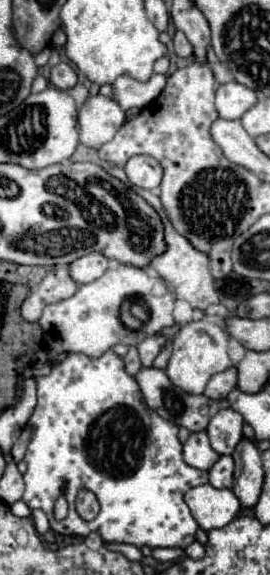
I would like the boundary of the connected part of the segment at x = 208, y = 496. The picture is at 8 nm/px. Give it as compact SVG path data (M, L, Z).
M201 484L191 488L185 494L185 502L191 508L193 518L203 530L223 528L229 524L241 510L233 490L219 490L211 484Z

